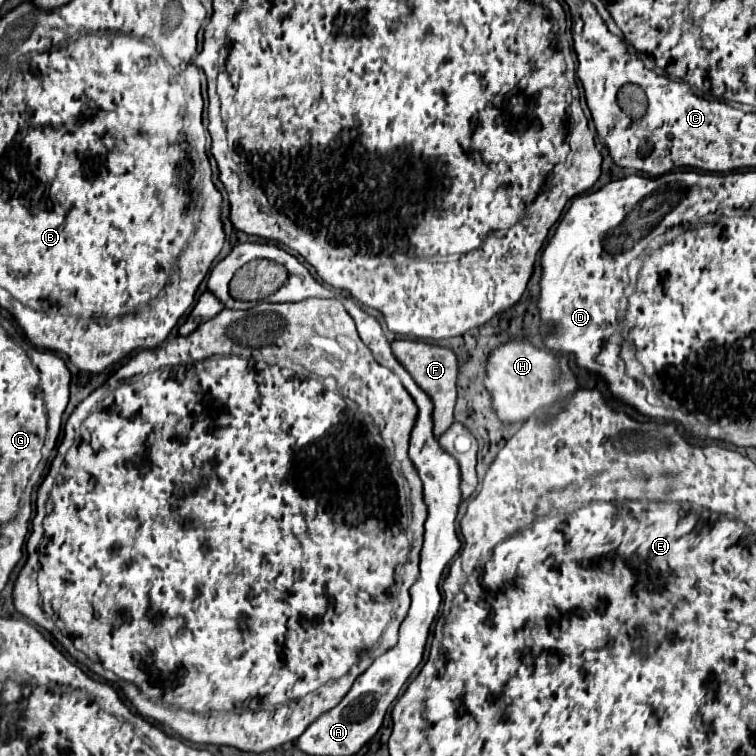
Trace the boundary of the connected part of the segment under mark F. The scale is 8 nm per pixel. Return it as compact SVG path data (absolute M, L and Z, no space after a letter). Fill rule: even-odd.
M396 340L392 342L392 352L398 362L412 374L414 382L432 398L434 402L434 430L436 436L444 434L448 426L454 422L454 404L456 404L456 376L458 376L458 362L452 350L436 346L436 344L412 344L412 340Z

